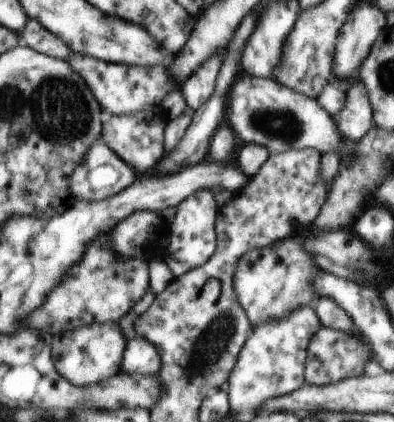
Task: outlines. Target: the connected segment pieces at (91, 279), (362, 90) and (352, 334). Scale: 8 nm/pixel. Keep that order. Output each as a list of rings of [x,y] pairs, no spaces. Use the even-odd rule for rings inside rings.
[[[102,234],[94,244],[90,244],[86,256],[72,268],[72,272],[58,284],[58,288],[46,300],[46,308],[42,306],[34,316],[28,318],[26,326],[36,330],[46,328],[54,330],[76,330],[90,324],[116,323],[122,319],[150,291],[149,264],[144,260],[120,260],[108,250],[108,236]]]
[[[356,80],[350,88],[346,89],[347,104],[344,109],[337,113],[333,120],[339,126],[339,130],[347,140],[360,141],[368,130],[374,126],[372,124],[373,111],[369,102],[366,86]]]
[[[327,327],[320,328],[309,341],[305,361],[305,385],[325,386],[351,377],[370,372],[372,352],[370,344],[358,330],[351,328],[348,333]]]

